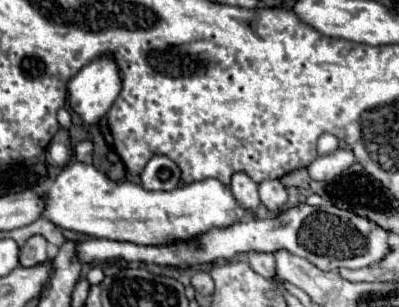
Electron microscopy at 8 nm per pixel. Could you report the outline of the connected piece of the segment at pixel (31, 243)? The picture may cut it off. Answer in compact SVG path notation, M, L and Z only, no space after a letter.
M32 235L26 239L26 243L20 247L20 265L32 267L38 263L44 263L48 259L46 255L48 241L42 235Z

